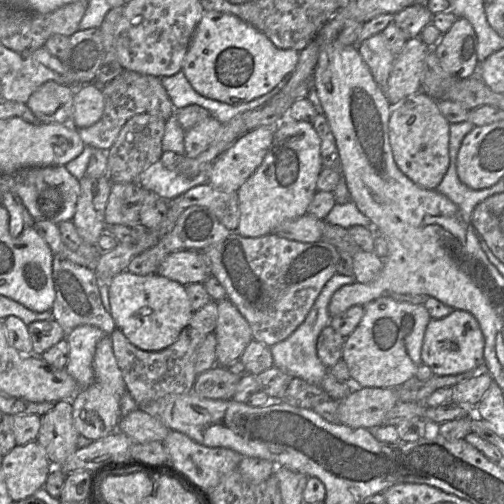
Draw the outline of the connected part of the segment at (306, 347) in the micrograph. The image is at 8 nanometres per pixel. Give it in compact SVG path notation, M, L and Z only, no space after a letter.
M335 274L326 283L305 321L287 339L270 347L275 367L284 371L292 378L299 378L310 384L321 386L321 382L329 369L321 362L317 355L317 341L322 330L330 325L332 320L328 311L329 303L336 291L345 285L355 282L354 276Z

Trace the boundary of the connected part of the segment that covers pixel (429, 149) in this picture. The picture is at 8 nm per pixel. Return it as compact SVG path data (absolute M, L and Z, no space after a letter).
M423 92L407 98L392 108L388 133L394 161L408 179L423 189L435 191L449 168L449 129L450 124L439 111L438 101Z

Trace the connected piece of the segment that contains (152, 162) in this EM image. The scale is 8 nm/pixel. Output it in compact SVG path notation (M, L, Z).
M151 114L135 115L125 123L114 144L107 151L108 178L112 183L136 183L165 201L170 201L208 182L210 169L202 170L195 178L189 179L167 169L160 162L165 126L165 120Z

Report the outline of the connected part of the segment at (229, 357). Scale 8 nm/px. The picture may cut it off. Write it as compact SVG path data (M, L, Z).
M228 299L217 302L218 317L214 331L217 340L217 365L228 368L239 361L252 341L251 328L236 306Z

